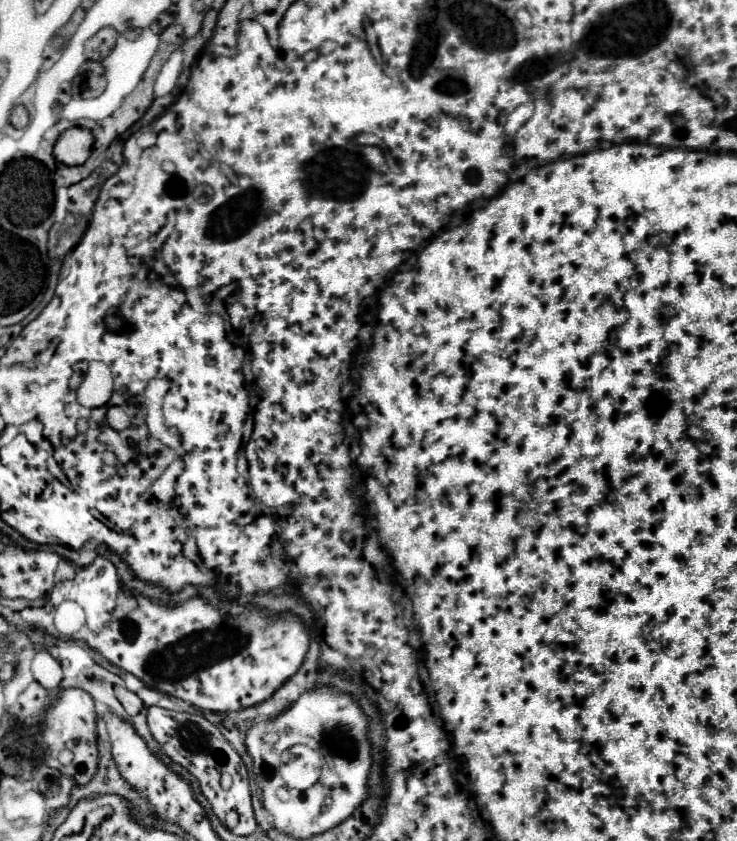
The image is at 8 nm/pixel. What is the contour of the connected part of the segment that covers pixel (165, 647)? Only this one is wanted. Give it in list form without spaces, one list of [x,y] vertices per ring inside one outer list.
[[[96,558],[90,566],[78,568],[76,578],[72,580],[70,598],[84,608],[86,624],[74,634],[74,640],[86,642],[90,648],[98,650],[110,664],[134,674],[150,688],[190,702],[200,710],[230,714],[268,700],[290,676],[298,672],[308,650],[308,632],[300,618],[296,618],[294,614],[280,616],[278,620],[268,620],[264,610],[244,610],[238,618],[228,618],[200,596],[176,608],[164,606],[164,610],[132,610],[124,618],[112,620],[118,590],[120,582],[112,562]]]

